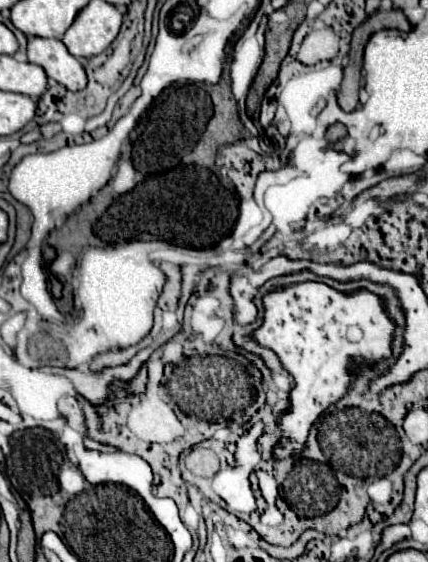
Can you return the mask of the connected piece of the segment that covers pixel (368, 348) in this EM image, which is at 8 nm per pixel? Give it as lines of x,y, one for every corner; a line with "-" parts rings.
313,280
267,292
263,308
263,324
253,330
251,338
259,346
273,350
295,382
289,394
289,408
277,416
281,440
273,448
273,458
283,460
305,450
313,422
323,410
347,396
361,368
371,368
375,362
391,358
395,322
385,310
383,296
367,288
345,294
325,282

